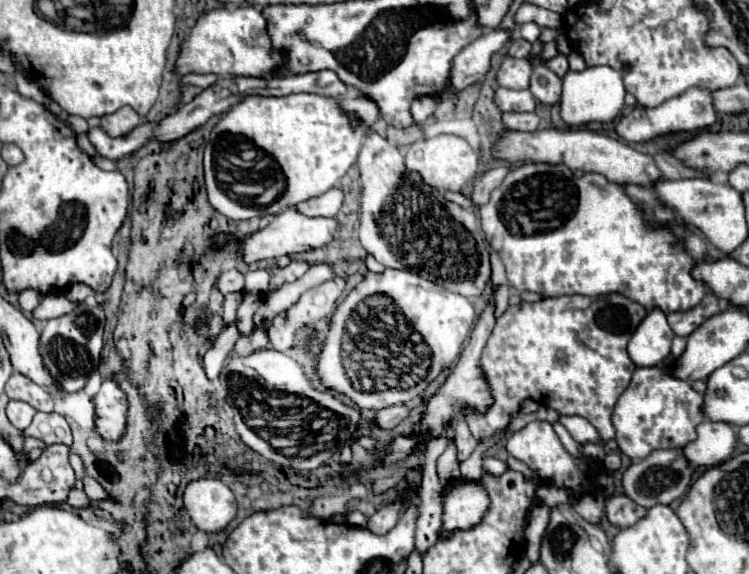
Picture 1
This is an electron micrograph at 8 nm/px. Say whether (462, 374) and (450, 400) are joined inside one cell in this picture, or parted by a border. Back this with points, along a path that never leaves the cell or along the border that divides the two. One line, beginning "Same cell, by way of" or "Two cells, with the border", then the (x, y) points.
Same cell, by way of (452, 386)

